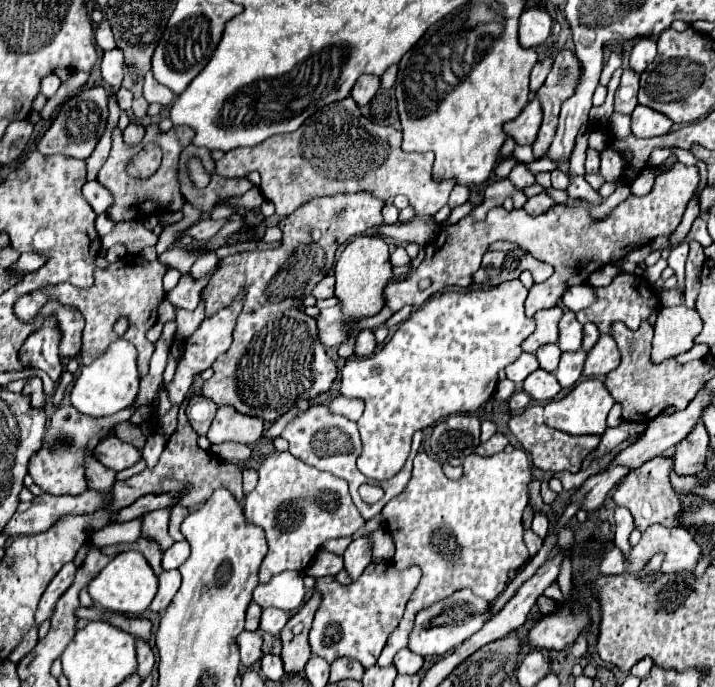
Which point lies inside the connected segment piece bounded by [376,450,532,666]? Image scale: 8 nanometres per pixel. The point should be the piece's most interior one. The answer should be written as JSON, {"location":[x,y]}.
{"location":[468,532]}

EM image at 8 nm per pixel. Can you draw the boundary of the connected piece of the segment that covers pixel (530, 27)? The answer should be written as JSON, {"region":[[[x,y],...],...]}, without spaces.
{"region":[[[530,8],[522,12],[518,38],[524,48],[540,46],[550,36],[550,30],[552,30],[552,18],[546,10]]]}

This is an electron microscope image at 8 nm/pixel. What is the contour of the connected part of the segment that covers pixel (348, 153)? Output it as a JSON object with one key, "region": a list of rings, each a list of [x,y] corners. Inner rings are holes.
{"region":[[[344,98],[340,102],[334,102],[330,106],[324,106],[316,114],[312,114],[296,132],[292,134],[280,134],[264,140],[262,144],[254,148],[234,148],[232,152],[226,152],[224,158],[216,162],[216,174],[222,178],[244,178],[250,172],[260,172],[262,176],[262,194],[266,200],[274,202],[276,214],[280,218],[286,218],[292,214],[300,204],[314,196],[334,196],[334,194],[348,194],[348,192],[372,192],[376,198],[390,200],[398,194],[404,194],[410,200],[410,206],[416,210],[418,218],[430,218],[434,216],[446,202],[448,196],[456,184],[454,178],[436,182],[432,178],[432,164],[434,154],[408,154],[400,148],[402,134],[392,126],[378,126],[370,120],[366,120],[360,114],[360,108],[352,102],[352,98]]]}

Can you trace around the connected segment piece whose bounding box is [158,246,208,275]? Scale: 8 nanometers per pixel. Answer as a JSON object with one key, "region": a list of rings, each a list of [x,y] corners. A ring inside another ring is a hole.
{"region":[[[172,246],[164,253],[159,255],[158,260],[160,260],[162,264],[166,264],[166,266],[170,266],[172,268],[180,270],[179,272],[181,273],[181,275],[184,275],[190,272],[190,269],[198,258],[198,256],[201,256],[206,252],[208,251],[201,249],[197,252],[191,251],[189,253],[184,253],[183,246]],[[188,258],[191,258],[192,261],[188,260]]]}

